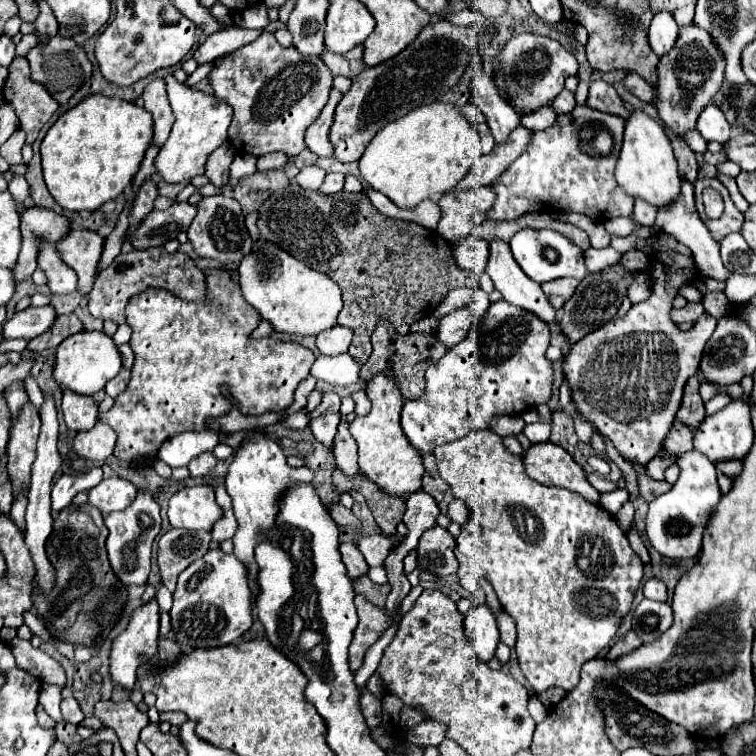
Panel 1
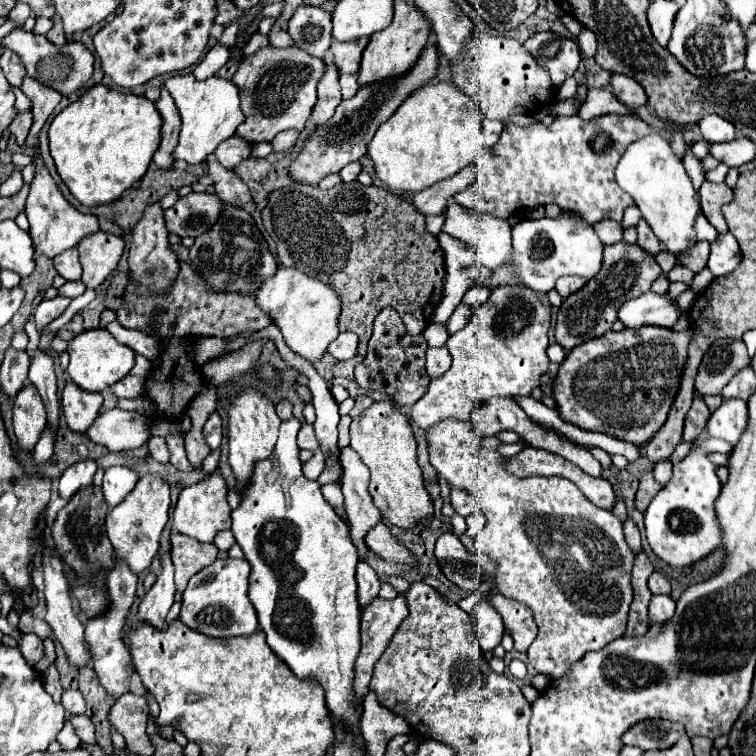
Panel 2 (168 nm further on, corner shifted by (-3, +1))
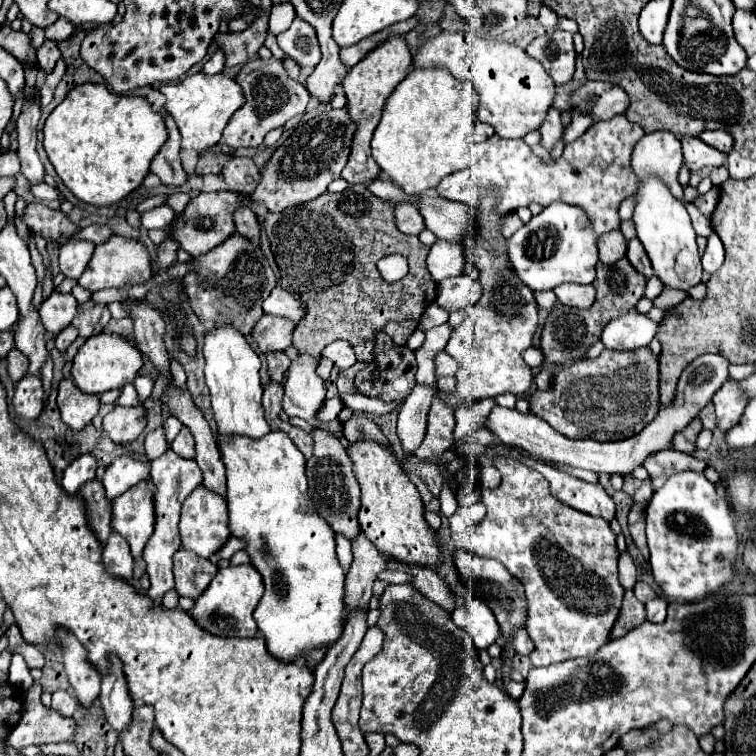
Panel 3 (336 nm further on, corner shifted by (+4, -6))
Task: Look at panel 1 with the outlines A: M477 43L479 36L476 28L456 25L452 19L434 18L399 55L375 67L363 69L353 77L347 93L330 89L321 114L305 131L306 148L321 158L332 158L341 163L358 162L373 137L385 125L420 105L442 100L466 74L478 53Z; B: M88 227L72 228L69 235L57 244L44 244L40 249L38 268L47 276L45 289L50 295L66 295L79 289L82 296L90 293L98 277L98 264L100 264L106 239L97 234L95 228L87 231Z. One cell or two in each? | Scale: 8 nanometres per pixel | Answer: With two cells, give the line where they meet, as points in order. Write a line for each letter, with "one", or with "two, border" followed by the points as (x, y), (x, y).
A: two, border (343, 94), (334, 108), (332, 123), (328, 128), (328, 140), (331, 146), (332, 157)
B: two, border (56, 244), (55, 247), (60, 257), (77, 275), (79, 288)

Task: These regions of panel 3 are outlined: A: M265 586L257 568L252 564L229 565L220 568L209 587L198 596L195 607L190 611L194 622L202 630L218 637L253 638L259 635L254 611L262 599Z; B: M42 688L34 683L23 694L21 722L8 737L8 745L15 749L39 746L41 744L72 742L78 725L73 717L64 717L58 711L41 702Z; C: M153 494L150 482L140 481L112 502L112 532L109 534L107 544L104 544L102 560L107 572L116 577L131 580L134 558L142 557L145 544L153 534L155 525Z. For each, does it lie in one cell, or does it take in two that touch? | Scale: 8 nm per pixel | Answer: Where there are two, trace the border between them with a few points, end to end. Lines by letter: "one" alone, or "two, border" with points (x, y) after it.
A: one
B: one
C: two, border (112, 531), (114, 530), (119, 533), (125, 540), (133, 558)

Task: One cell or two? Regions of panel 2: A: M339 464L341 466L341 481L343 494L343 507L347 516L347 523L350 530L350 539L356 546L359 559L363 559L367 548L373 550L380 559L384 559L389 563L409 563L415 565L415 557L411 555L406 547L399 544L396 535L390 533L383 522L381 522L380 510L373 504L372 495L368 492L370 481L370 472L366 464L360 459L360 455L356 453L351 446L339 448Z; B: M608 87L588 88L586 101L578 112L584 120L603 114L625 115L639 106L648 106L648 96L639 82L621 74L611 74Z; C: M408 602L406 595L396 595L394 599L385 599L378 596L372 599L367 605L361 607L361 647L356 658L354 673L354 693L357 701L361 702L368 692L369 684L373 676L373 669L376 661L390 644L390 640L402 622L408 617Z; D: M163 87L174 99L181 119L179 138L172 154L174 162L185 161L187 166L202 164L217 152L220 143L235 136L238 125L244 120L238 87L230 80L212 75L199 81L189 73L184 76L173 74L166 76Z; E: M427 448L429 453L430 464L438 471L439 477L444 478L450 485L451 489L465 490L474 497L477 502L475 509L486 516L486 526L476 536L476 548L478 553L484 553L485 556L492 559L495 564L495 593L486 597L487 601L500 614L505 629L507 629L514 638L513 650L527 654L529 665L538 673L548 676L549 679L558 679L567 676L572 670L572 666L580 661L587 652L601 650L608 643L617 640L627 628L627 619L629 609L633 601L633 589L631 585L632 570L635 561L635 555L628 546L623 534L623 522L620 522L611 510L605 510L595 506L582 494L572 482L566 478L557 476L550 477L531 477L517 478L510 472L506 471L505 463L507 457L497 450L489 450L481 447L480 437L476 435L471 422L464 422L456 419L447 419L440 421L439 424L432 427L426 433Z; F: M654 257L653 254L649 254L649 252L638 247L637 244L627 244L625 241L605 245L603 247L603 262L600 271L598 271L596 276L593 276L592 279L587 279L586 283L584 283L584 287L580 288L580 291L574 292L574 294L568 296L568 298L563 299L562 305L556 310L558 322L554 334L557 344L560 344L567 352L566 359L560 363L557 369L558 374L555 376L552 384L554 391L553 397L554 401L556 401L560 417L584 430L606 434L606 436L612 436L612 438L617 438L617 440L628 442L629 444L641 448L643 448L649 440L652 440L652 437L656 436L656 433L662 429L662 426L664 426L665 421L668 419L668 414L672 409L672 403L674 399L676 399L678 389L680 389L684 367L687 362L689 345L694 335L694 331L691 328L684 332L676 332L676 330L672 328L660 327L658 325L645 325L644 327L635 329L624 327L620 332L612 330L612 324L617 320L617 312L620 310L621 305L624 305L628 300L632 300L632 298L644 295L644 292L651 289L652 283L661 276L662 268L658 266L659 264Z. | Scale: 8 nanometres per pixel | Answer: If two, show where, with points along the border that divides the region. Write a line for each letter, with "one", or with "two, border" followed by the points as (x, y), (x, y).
A: two, border (380, 522), (378, 521), (366, 532), (364, 543), (367, 547)
B: two, border (608, 86), (611, 92), (632, 110)
C: one
D: one
E: two, border (496, 592), (523, 603), (532, 612), (533, 620), (536, 624), (536, 635), (526, 652)
F: two, border (611, 329), (595, 338), (587, 339), (567, 352)

